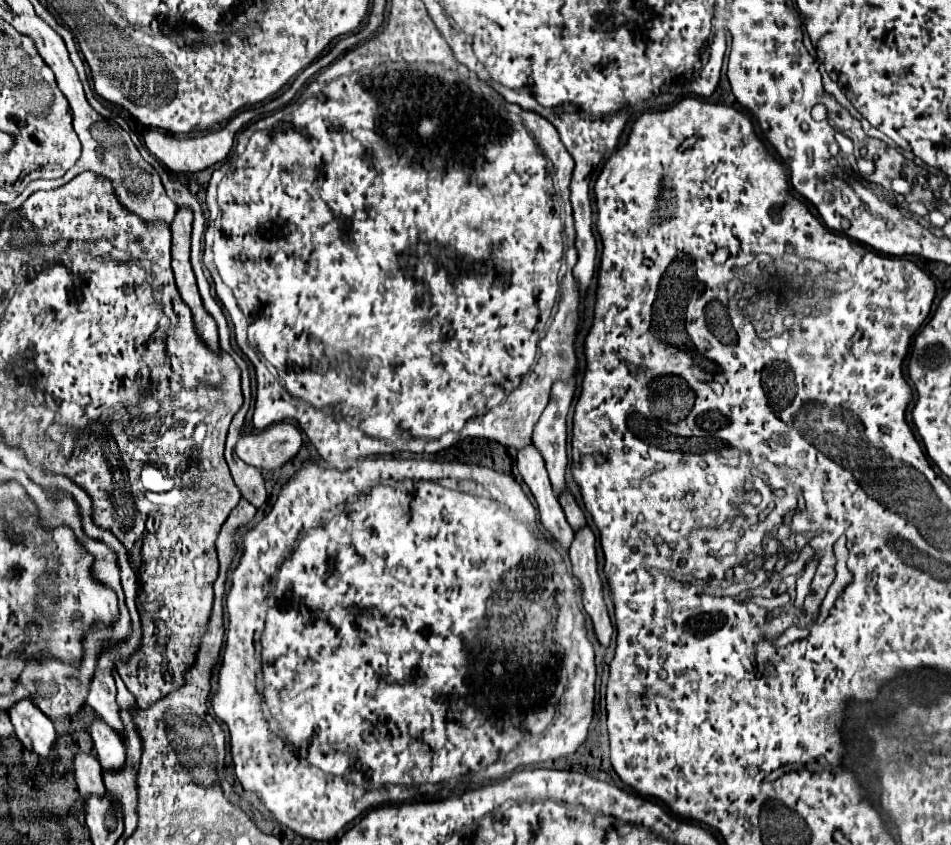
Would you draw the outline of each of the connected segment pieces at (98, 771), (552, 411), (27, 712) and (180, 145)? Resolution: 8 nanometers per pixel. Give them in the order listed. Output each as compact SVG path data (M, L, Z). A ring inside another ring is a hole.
M76 752L74 754L74 776L78 782L80 794L86 798L86 794L104 794L104 782L102 782L102 766L96 756Z
M572 374L566 382L562 382L562 380L554 382L550 402L548 402L546 410L542 412L542 416L540 416L540 420L538 420L536 428L534 428L534 436L532 436L534 446L540 450L544 462L546 462L550 482L552 482L556 494L560 494L562 488L564 488L564 474L566 474L566 464L568 464L568 454L566 454L566 414L568 414L572 396L574 396L574 386L576 386L576 374Z
M30 698L16 702L8 710L8 714L14 724L18 740L22 740L22 744L28 750L34 750L40 756L48 756L56 740L56 730L52 720L46 714L42 714L42 710L36 708Z
M282 100L278 102L268 102L260 108L250 108L250 110L242 110L238 112L236 116L230 118L230 122L226 122L226 126L222 126L220 130L216 132L208 132L204 136L198 136L198 138L184 138L184 140L176 140L176 138L170 138L168 134L164 134L162 130L150 130L144 140L146 140L146 148L160 160L164 162L172 172L198 172L198 170L204 170L216 162L222 162L230 150L232 150L232 140L234 140L234 134L244 126L248 124L252 118L260 116L260 114L268 114L272 112L274 108L282 106Z

